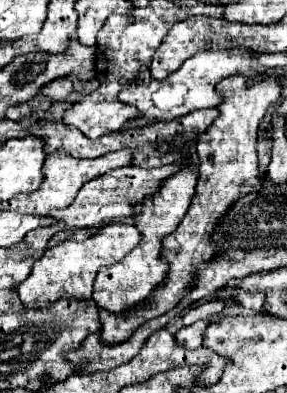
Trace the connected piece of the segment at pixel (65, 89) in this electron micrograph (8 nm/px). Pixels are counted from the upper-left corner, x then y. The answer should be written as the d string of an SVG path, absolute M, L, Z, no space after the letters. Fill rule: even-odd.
M58 78L58 82L50 82L50 86L46 86L46 96L52 98L52 102L58 106L62 106L62 104L68 106L68 96L72 92L74 90L72 90L70 78L62 78L62 80Z

